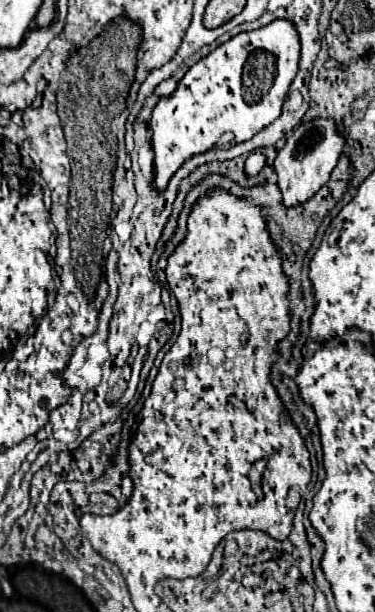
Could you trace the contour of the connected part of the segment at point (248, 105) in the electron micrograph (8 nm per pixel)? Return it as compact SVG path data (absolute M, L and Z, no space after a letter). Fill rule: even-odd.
M274 20L268 26L258 28L254 32L238 34L228 42L220 44L206 58L198 60L180 80L178 90L170 98L162 98L156 104L150 118L156 190L164 192L168 188L170 178L176 174L176 170L180 170L180 166L188 158L204 154L206 150L232 148L234 144L242 144L260 130L264 130L266 126L270 126L282 114L282 104L286 100L288 88L298 72L298 60L300 60L300 42L298 32L294 24L290 24L290 20Z

